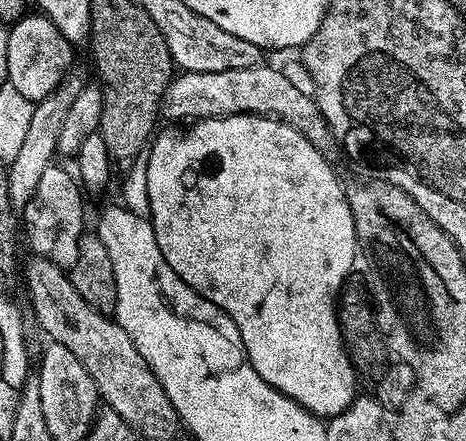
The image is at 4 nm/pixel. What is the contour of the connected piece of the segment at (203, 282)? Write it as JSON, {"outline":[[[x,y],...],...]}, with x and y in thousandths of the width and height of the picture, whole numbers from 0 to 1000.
{"outline":[[[502,256],[489,265],[438,265],[436,272],[416,277],[403,293],[410,295],[403,302],[388,304],[386,311],[335,308],[328,327],[322,331],[320,345],[313,349],[315,404],[320,406],[320,469],[324,472],[320,499],[328,524],[337,533],[337,560],[345,560],[345,578],[354,578],[354,596],[363,596],[363,605],[371,605],[371,615],[380,615],[384,630],[406,651],[414,651],[414,660],[423,660],[433,673],[448,678],[448,687],[474,696],[474,705],[483,705],[491,714],[491,723],[500,723],[500,732],[509,732],[509,751],[517,751],[517,769],[526,778],[526,796],[530,798],[534,823],[543,823],[552,850],[560,850],[560,859],[569,859],[569,868],[577,868],[588,882],[599,882],[612,898],[627,900],[639,918],[655,923],[674,946],[708,950],[732,941],[736,932],[762,912],[766,898],[766,884],[762,884],[762,873],[766,875],[766,848],[753,828],[745,789],[736,782],[736,762],[727,748],[727,712],[723,707],[723,685],[736,639],[758,617],[760,601],[753,599],[762,592],[762,565],[766,574],[762,499],[758,497],[758,478],[745,458],[745,429],[740,420],[727,413],[727,401],[719,395],[717,379],[693,358],[695,340],[687,331],[674,329],[652,302],[639,302],[629,286],[616,283],[607,274],[594,274],[588,265],[564,265],[558,256]]]}

